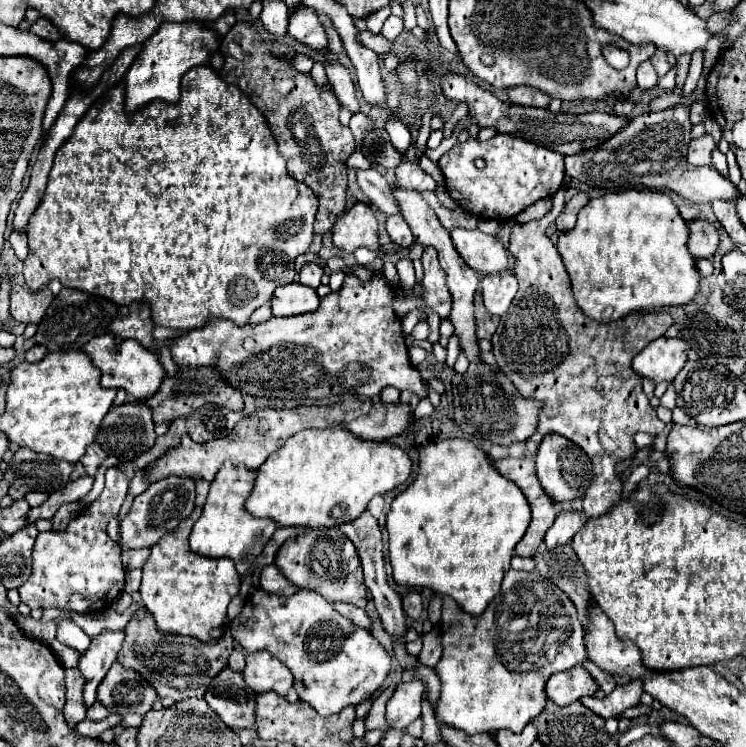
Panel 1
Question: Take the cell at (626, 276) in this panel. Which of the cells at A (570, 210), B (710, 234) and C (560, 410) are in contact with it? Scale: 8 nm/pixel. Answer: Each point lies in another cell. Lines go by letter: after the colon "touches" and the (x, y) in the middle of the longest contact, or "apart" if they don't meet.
A: touches (576, 217)
B: touches (687, 242)
C: touches (583, 310)

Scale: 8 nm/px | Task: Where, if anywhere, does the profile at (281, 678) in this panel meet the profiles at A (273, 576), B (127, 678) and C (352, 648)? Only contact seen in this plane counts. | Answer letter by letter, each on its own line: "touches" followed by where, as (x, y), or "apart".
A: apart
B: apart
C: touches (277, 658)

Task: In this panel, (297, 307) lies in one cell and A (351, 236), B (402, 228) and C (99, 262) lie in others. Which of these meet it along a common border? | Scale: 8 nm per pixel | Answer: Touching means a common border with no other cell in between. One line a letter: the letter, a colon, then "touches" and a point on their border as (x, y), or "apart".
A: apart
B: apart
C: touches (280, 286)

